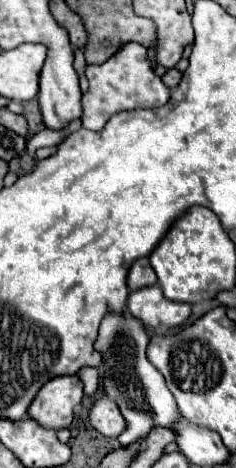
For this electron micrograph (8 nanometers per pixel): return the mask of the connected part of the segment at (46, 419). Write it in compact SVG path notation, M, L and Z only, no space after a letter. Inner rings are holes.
M59 376L47 382L29 408L33 418L43 428L63 430L73 422L73 408L83 398L83 384L77 376Z

